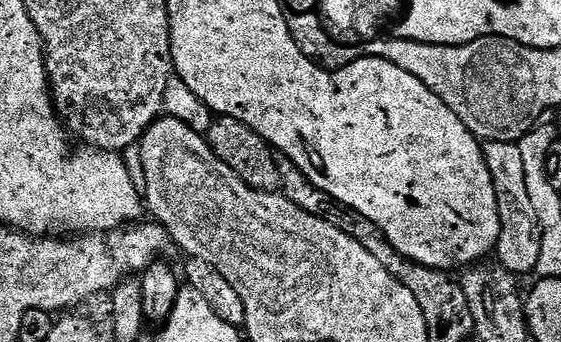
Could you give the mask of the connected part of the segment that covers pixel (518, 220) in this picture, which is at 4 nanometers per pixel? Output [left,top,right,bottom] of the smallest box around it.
[483,141,541,277]

